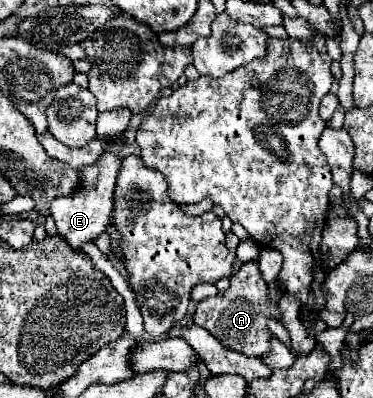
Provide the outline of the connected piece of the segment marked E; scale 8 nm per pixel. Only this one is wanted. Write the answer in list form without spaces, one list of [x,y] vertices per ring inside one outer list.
[[[122,134],[118,138],[114,138],[112,146],[102,154],[98,164],[86,166],[80,170],[82,172],[82,188],[76,194],[66,196],[66,198],[60,196],[58,200],[52,202],[50,212],[52,212],[52,218],[56,222],[58,236],[62,236],[72,250],[80,250],[82,244],[94,242],[100,234],[106,232],[106,228],[110,224],[110,210],[114,206],[116,174],[120,170],[120,158],[118,158],[118,152],[122,148],[120,140],[122,140]]]

